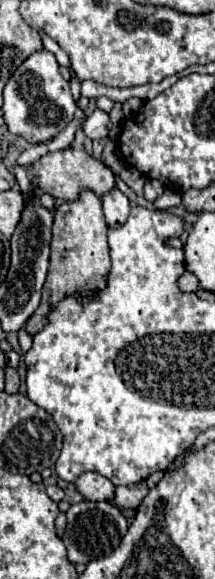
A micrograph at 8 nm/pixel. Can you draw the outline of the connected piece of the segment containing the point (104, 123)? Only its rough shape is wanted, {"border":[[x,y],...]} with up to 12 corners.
{"border":[[105,111],[87,115],[81,129],[89,139],[107,137],[113,123]]}

